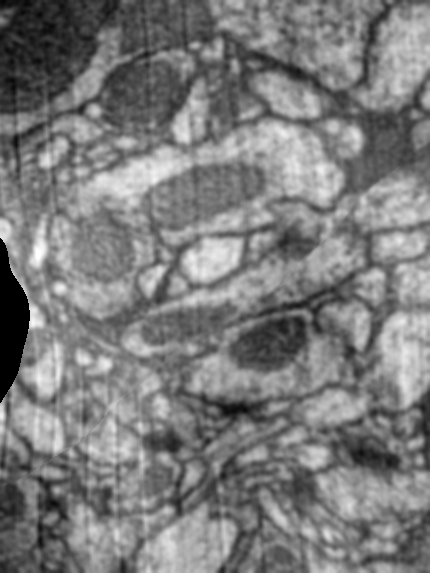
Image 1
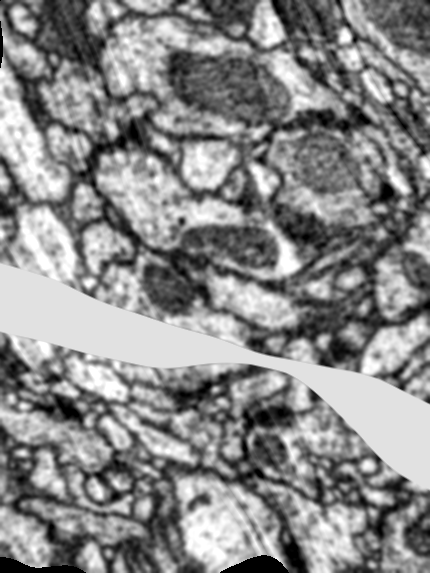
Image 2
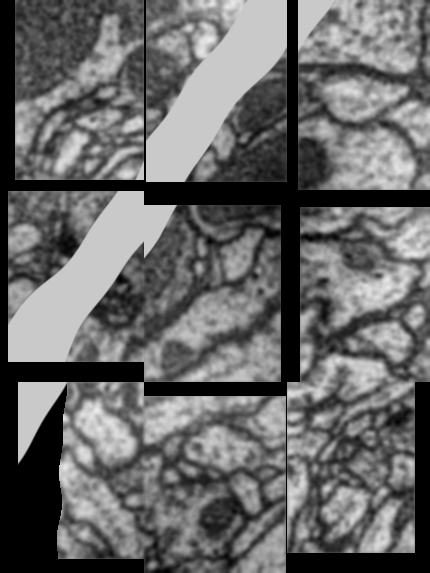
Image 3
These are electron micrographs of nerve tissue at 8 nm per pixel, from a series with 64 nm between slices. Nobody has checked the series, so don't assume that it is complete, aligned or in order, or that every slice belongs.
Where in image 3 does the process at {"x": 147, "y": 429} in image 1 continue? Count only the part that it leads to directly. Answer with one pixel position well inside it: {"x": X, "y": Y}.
{"x": 171, "y": 476}

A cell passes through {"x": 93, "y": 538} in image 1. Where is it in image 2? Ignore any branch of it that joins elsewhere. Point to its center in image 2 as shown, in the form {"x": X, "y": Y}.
{"x": 321, "y": 536}

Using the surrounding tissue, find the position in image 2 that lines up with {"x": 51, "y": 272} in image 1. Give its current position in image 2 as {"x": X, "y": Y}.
{"x": 388, "y": 197}

